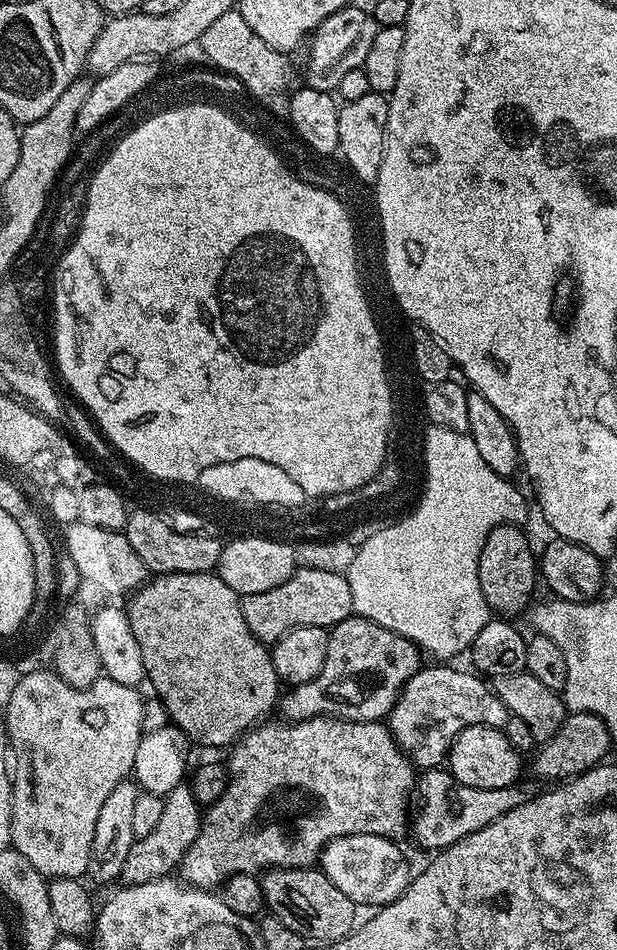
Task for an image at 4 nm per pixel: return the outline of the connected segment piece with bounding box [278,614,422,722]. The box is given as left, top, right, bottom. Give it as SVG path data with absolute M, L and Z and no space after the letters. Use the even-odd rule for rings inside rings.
M358 615L347 616L342 622L333 624L328 634L326 662L321 675L316 679L289 687L279 697L278 712L285 721L309 720L315 716L334 716L341 720L358 722L380 722L396 705L404 683L422 667L421 649L406 638L370 622ZM350 676L372 676L376 685L361 700L323 700L325 678L336 682ZM281 712L281 713L280 713Z

